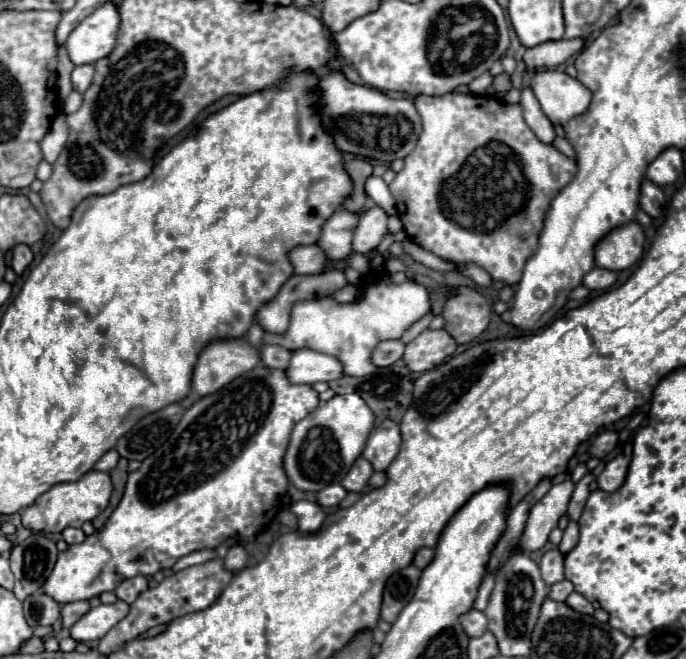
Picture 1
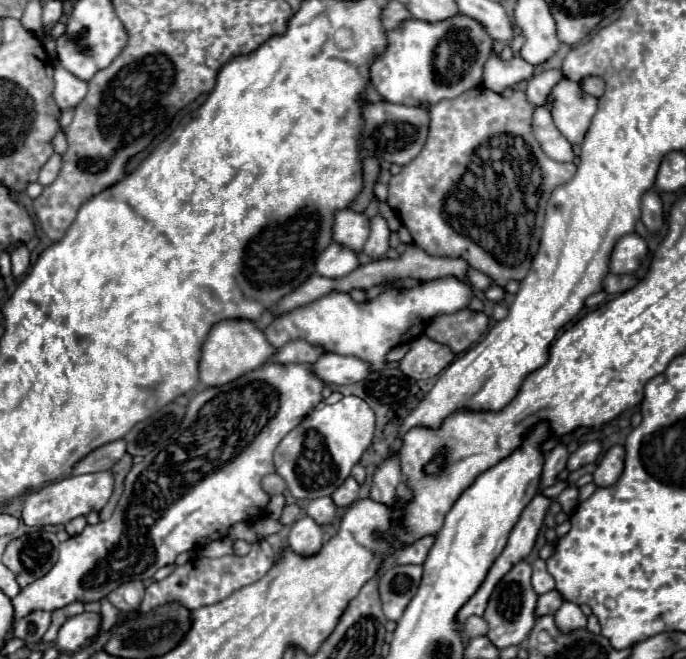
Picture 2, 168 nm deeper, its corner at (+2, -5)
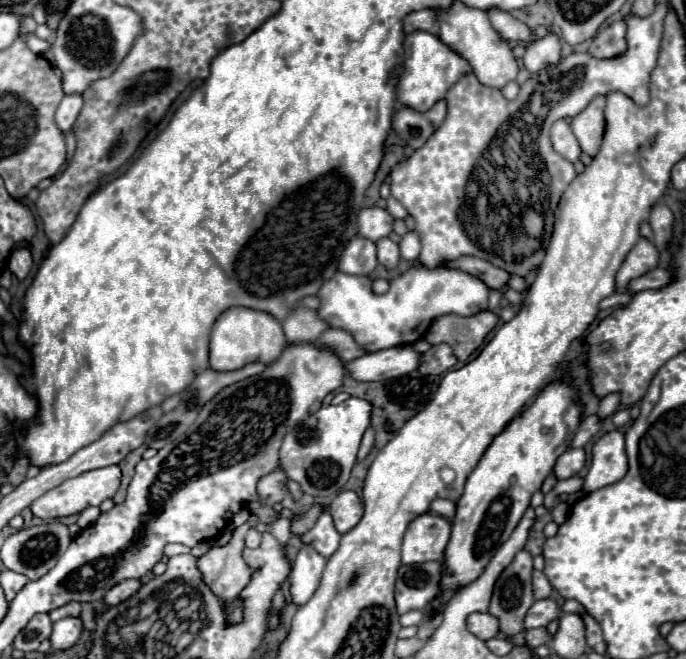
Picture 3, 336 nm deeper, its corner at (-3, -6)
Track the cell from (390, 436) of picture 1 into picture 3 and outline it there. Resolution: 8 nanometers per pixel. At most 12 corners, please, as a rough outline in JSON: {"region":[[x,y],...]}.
{"region":[[432,512],[404,534],[402,564],[442,560],[450,520]]}

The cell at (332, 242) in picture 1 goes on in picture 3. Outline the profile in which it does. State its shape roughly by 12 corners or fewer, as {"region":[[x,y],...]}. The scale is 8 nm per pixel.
{"region":[[380,206],[358,212],[358,234],[380,240],[392,232],[394,218]]}

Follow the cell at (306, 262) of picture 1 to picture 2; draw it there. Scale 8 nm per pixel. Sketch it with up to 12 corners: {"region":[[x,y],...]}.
{"region":[[339,243],[319,253],[315,273],[331,279],[359,267],[357,253]]}

